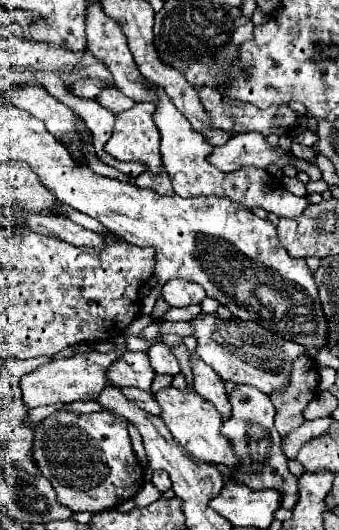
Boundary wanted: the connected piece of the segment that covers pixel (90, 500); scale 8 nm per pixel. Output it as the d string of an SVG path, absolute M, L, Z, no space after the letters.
M66 410L48 416L36 428L34 460L52 482L58 502L74 512L102 512L130 500L144 484L144 468L134 456L128 422L106 410L76 416Z

